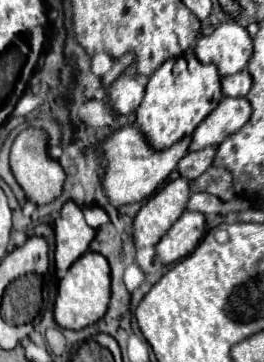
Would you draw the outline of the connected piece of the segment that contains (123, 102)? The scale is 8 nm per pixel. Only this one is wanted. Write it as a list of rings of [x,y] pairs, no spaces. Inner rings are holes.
[[[120,76],[110,86],[110,106],[116,114],[132,114],[142,98],[144,98],[144,84],[140,78]]]

